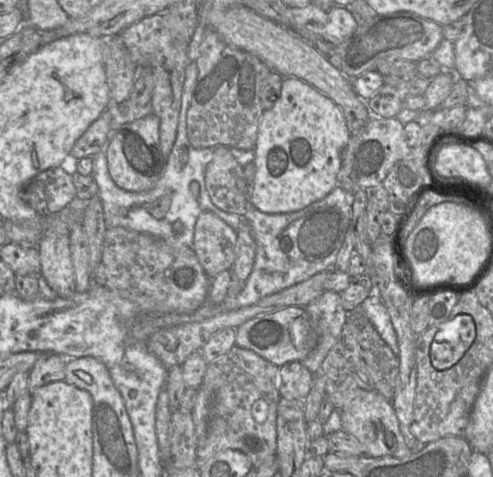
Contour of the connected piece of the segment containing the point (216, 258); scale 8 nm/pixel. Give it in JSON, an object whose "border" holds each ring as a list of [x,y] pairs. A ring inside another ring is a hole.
{"border":[[[204,211],[198,216],[192,248],[209,278],[231,269],[236,241],[237,231],[213,212]]]}

